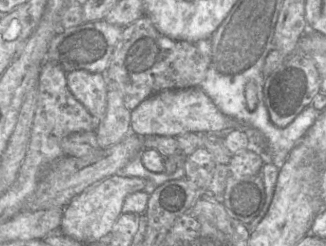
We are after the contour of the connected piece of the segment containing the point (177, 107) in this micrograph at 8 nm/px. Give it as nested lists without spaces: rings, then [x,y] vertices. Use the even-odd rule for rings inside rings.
[[[200,87],[164,90],[153,94],[131,111],[130,126],[130,132],[139,136],[160,135],[175,138],[189,132],[205,134],[219,133],[226,129],[241,130],[249,138],[250,146],[267,152],[267,140],[260,131],[224,115]]]

